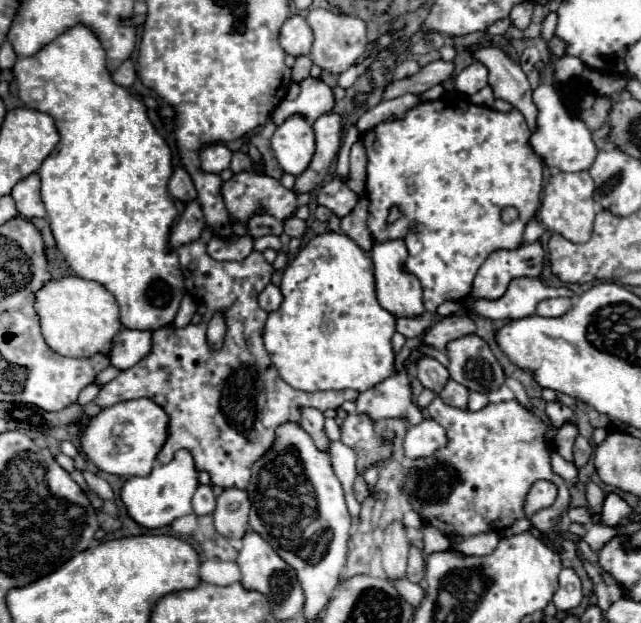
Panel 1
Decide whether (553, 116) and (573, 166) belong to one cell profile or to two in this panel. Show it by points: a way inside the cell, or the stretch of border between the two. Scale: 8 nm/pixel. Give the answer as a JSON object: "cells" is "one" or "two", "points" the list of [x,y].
{"cells":"one","points":[[550,130],[583,161]]}

